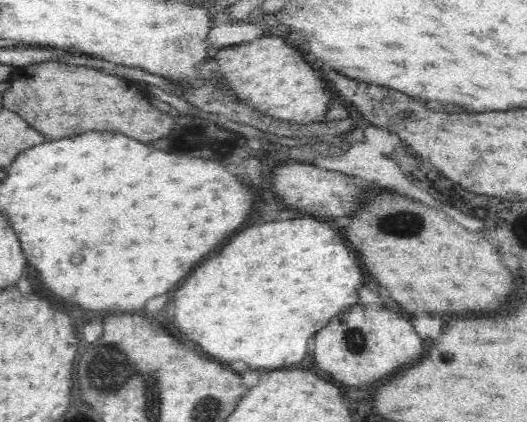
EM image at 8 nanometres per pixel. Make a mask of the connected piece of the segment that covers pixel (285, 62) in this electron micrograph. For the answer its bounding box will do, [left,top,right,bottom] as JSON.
[213,35,330,124]

